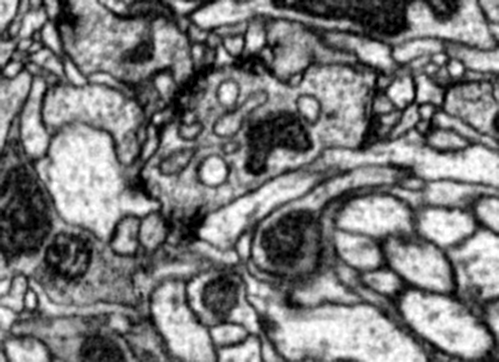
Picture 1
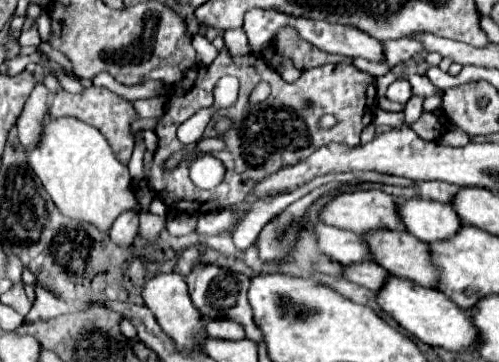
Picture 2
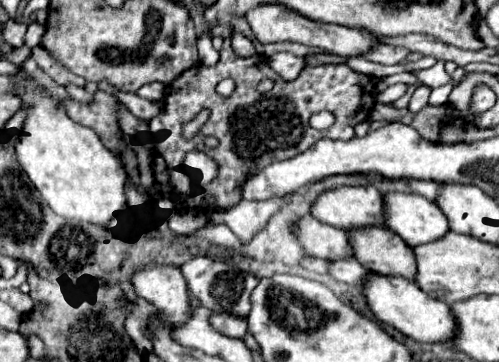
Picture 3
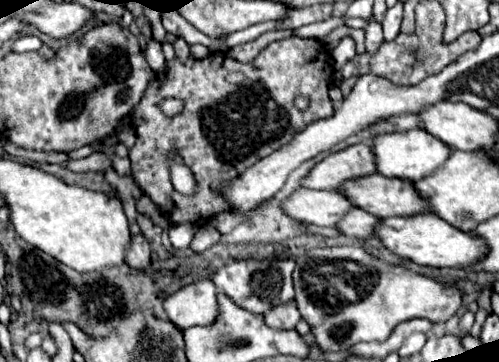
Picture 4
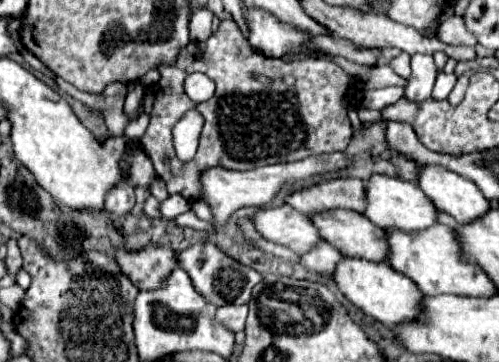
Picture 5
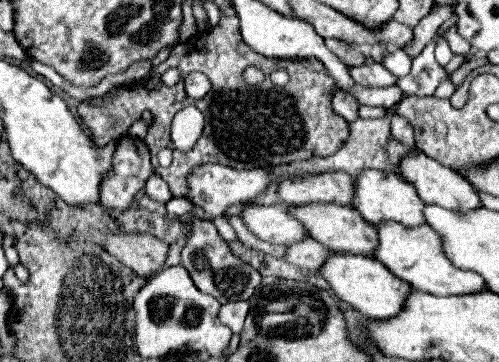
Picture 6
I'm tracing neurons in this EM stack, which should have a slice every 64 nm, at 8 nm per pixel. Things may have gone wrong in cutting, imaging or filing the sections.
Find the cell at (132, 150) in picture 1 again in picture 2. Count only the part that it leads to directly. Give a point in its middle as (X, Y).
(112, 115)

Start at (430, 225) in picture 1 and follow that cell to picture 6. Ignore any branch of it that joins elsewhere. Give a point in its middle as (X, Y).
(380, 196)

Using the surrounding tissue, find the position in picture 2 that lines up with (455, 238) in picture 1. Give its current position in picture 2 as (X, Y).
(455, 238)

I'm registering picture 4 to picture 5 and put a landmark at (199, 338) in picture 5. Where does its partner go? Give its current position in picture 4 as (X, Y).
(259, 346)

